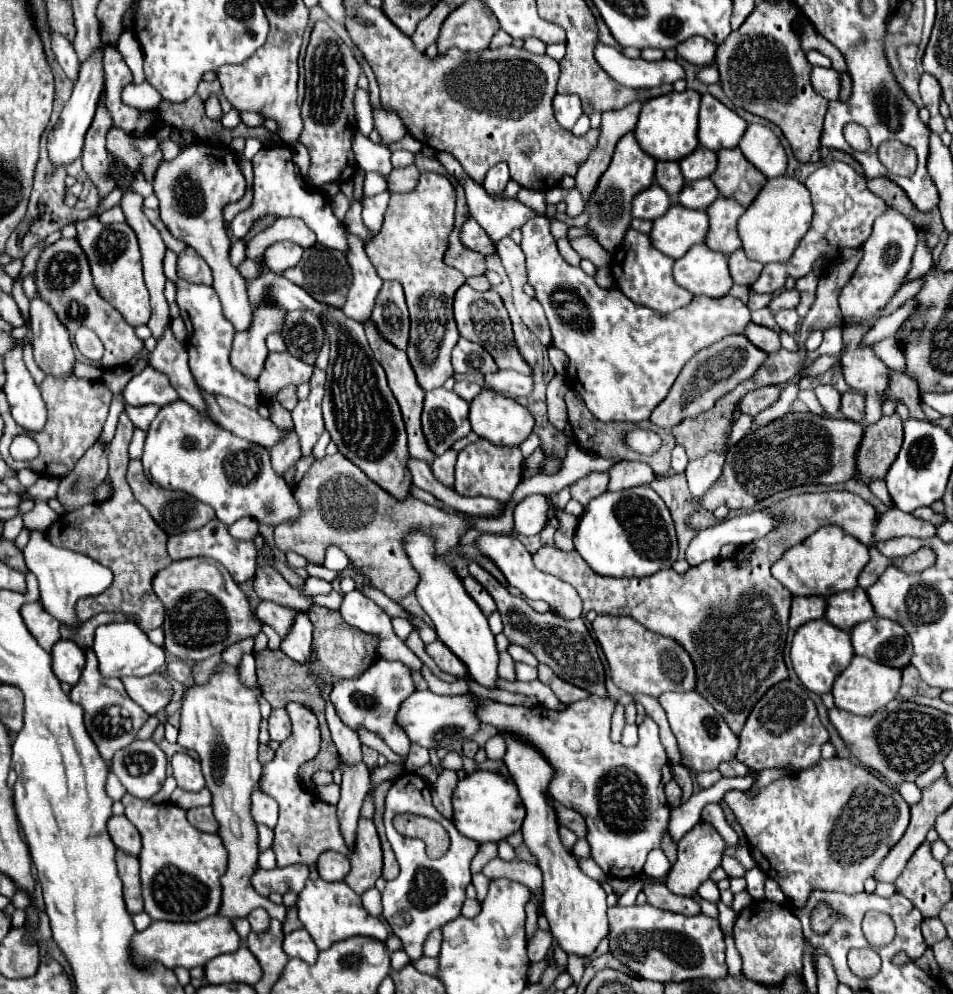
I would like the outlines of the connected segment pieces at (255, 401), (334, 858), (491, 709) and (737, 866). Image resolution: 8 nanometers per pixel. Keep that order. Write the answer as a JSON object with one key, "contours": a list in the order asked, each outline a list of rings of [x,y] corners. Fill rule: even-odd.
{"contours":[[[[178,280],[178,296],[176,302],[180,306],[182,320],[188,328],[188,354],[190,354],[190,370],[196,380],[196,384],[206,390],[208,394],[220,394],[232,400],[238,400],[240,404],[258,410],[264,402],[264,396],[258,388],[258,380],[244,376],[240,370],[236,370],[230,364],[230,350],[232,350],[232,338],[236,334],[234,326],[226,316],[222,314],[222,306],[218,300],[218,294],[212,286],[200,286],[190,284],[186,280]]],[[[324,852],[318,858],[316,864],[318,864],[320,878],[326,880],[326,882],[340,882],[350,872],[350,860],[348,860],[348,856],[340,854],[340,852]]],[[[590,694],[586,700],[570,704],[566,710],[548,710],[540,704],[534,708],[524,708],[480,698],[482,708],[478,710],[478,714],[482,722],[492,724],[496,730],[504,734],[508,732],[514,738],[518,736],[518,740],[526,740],[526,744],[532,744],[542,752],[546,762],[554,768],[548,792],[560,804],[576,810],[580,816],[584,814],[588,828],[586,840],[590,844],[590,854],[596,860],[596,864],[604,870],[606,876],[632,878],[642,872],[648,852],[660,846],[662,832],[668,830],[670,808],[666,804],[664,784],[672,780],[672,772],[666,752],[658,738],[658,726],[650,716],[640,724],[640,742],[634,748],[626,748],[610,740],[610,716],[615,710],[616,703],[612,698],[598,698]]],[[[722,858],[722,868],[726,870],[726,874],[732,878],[732,876],[744,876],[744,866],[738,862],[738,860],[734,860],[734,858]]]]}

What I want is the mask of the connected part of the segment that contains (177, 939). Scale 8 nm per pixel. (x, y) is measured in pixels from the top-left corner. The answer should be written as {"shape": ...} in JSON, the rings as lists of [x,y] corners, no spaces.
{"shape":[[[216,914],[208,916],[206,920],[194,924],[166,924],[166,922],[152,922],[146,930],[134,934],[134,952],[142,956],[142,960],[158,960],[166,968],[194,968],[204,966],[214,956],[236,952],[242,946],[242,938],[234,930],[228,918]]]}

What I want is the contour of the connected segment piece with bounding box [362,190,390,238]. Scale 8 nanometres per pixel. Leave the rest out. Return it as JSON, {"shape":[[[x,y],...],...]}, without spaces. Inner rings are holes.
{"shape":[[[386,190],[382,194],[376,194],[372,198],[364,198],[362,200],[362,206],[364,206],[362,220],[364,220],[364,224],[366,224],[368,232],[370,232],[370,238],[374,238],[380,232],[388,198],[390,198],[390,192]]]}

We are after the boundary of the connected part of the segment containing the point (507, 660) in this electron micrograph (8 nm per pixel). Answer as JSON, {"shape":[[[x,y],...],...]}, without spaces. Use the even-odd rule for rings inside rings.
{"shape":[[[500,652],[498,676],[500,676],[500,678],[506,678],[506,680],[516,680],[516,676],[514,676],[514,660],[510,658],[508,652]]]}

